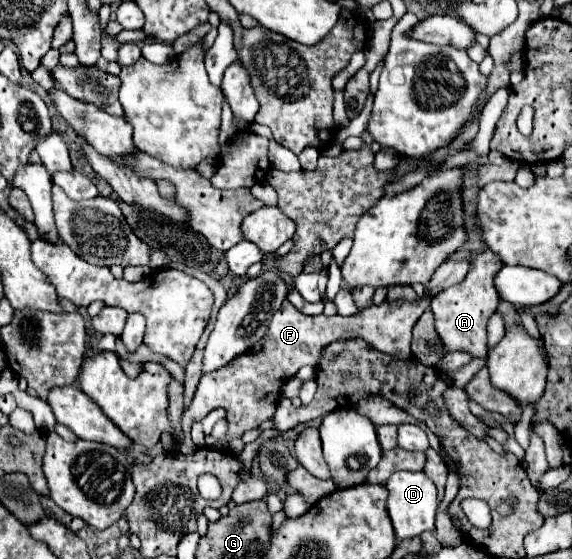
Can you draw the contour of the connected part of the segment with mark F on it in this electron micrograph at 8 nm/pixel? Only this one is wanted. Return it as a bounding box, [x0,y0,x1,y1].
[178,291,432,454]

